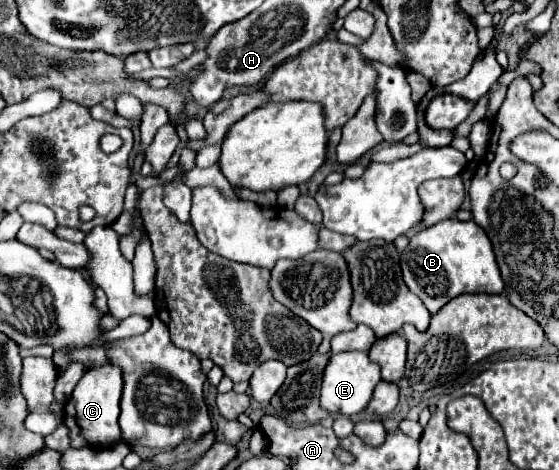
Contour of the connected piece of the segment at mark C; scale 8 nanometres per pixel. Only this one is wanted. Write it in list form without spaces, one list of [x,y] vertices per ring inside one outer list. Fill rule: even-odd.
[[[115,365],[85,369],[83,377],[73,389],[73,397],[65,405],[65,425],[71,431],[71,447],[109,447],[121,441],[121,429],[117,423],[119,401],[123,391],[123,373]]]

